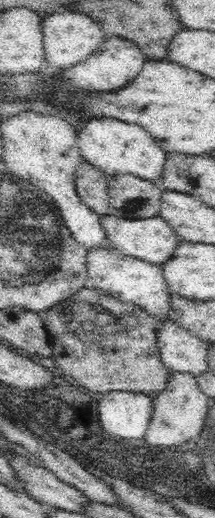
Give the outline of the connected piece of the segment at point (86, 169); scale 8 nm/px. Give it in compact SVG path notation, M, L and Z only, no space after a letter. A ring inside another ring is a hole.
M83 161L76 168L75 176L77 193L82 202L100 216L108 216L110 197L106 173Z

